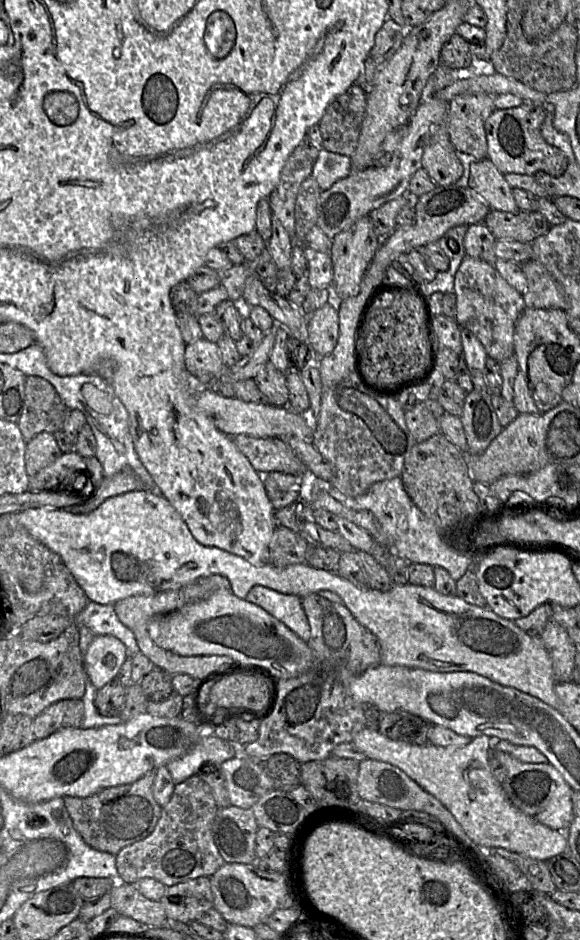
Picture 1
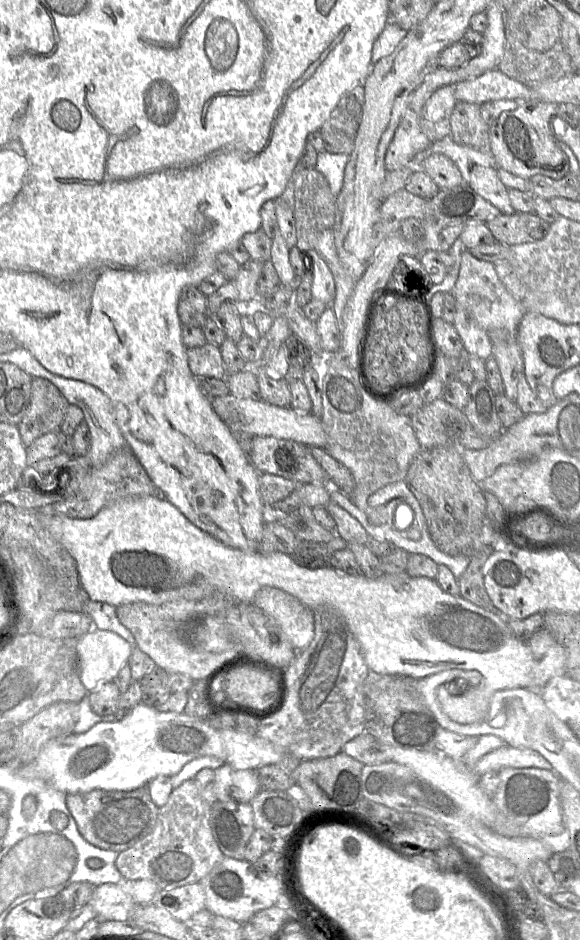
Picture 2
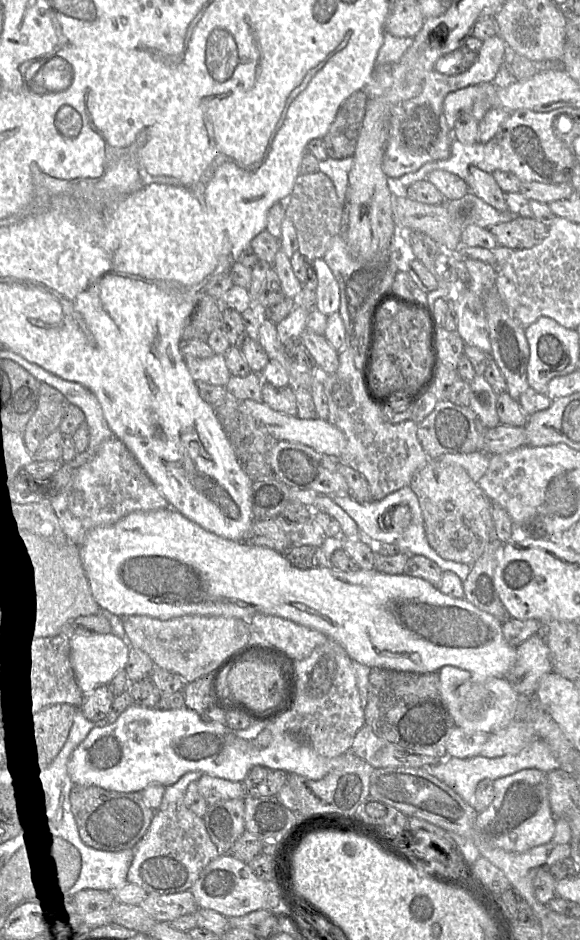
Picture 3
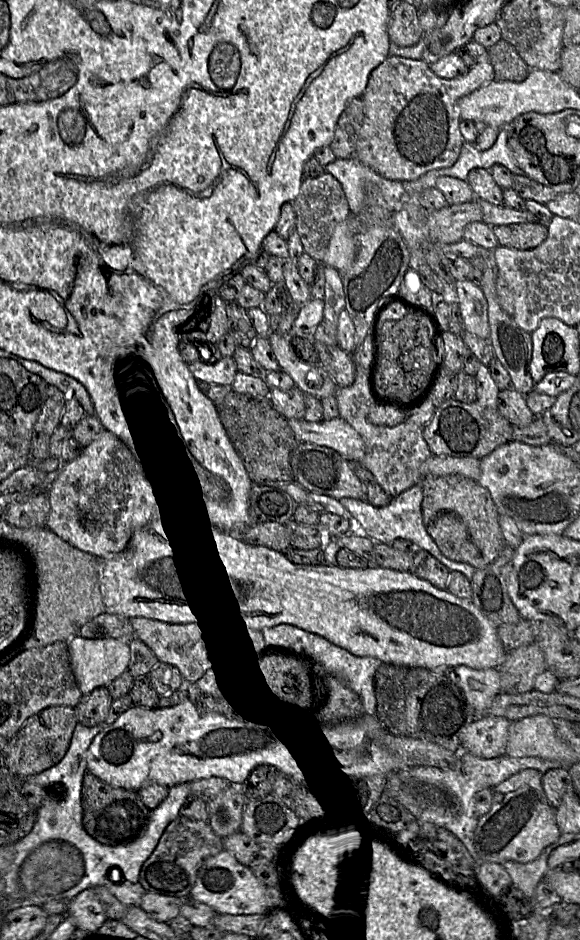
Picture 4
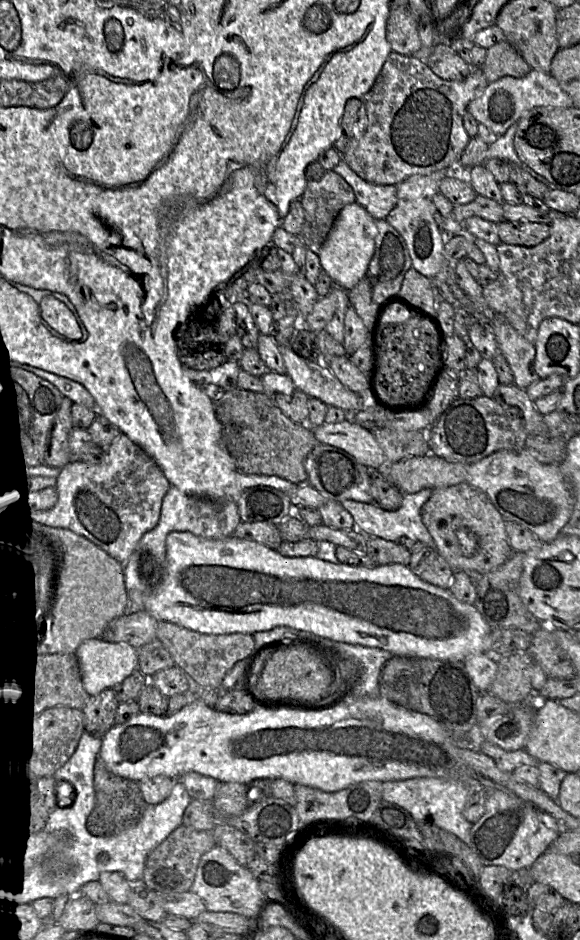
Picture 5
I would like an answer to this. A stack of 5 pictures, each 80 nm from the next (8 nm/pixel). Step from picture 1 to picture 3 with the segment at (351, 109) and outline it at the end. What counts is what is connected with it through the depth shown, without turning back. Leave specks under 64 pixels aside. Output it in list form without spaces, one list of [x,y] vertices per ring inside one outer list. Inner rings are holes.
[[[362,89],[354,92],[341,104],[328,132],[322,138],[328,157],[342,159],[353,156],[367,100],[367,94]]]

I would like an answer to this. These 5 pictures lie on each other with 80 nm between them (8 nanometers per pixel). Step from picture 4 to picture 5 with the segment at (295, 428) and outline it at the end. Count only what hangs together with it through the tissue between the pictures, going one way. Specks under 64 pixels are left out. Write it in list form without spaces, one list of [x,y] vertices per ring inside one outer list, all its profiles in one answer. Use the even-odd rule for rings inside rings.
[[[351,419],[311,428],[318,443],[346,451],[371,470],[377,470],[385,461],[385,454],[372,432]]]

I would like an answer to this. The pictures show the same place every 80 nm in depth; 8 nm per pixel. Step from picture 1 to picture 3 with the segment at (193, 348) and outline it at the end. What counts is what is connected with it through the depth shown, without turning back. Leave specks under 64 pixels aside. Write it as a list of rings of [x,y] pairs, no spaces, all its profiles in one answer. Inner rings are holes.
[[[213,354],[205,359],[195,357],[184,357],[184,359],[192,378],[196,382],[206,382],[225,387],[231,377],[224,355]]]

